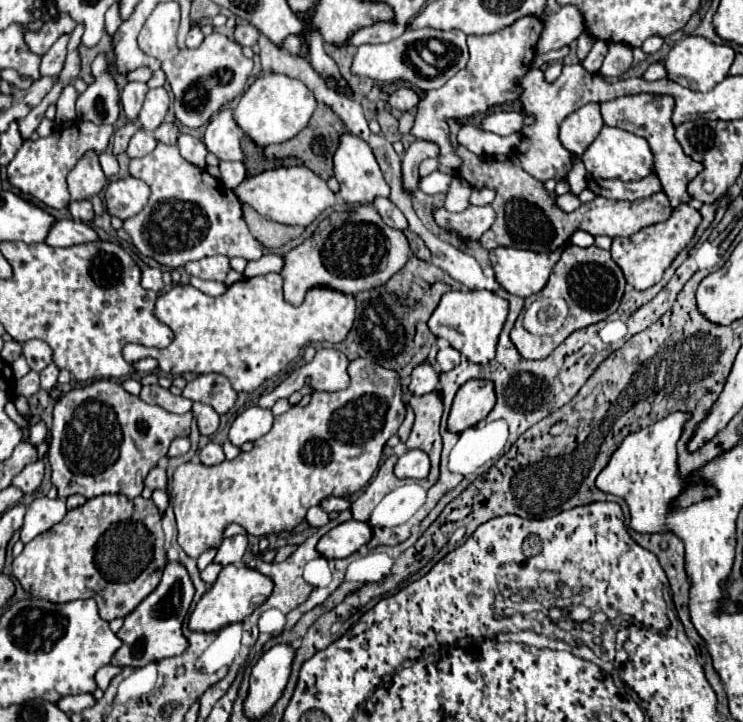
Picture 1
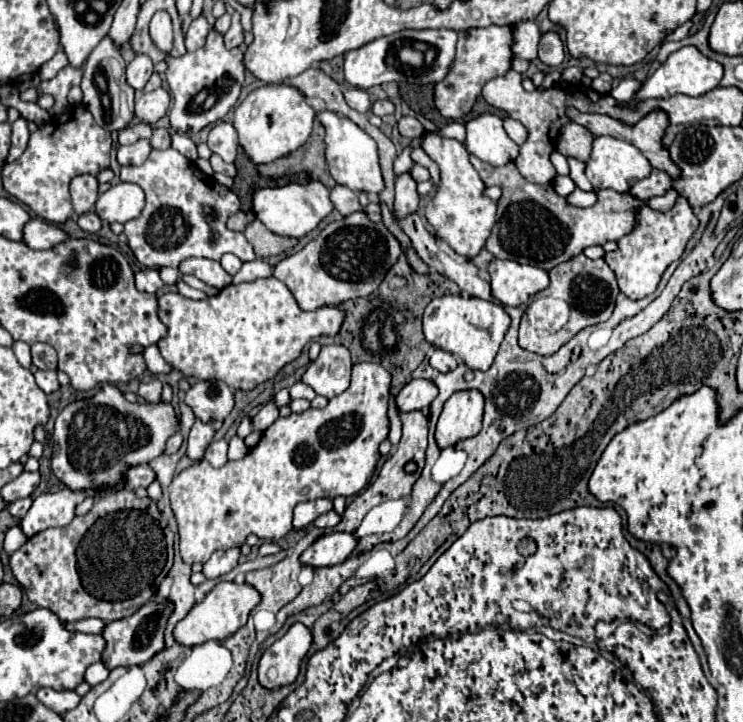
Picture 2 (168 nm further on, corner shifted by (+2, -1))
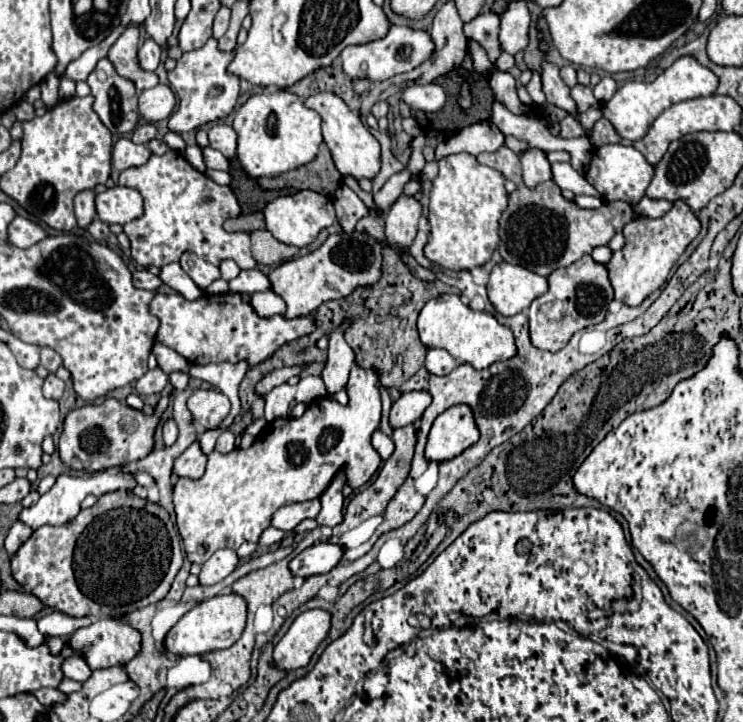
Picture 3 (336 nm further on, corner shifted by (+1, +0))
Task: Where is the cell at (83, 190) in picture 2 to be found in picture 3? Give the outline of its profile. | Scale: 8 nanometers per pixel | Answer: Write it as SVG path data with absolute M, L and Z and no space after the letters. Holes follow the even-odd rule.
M83 190L75 196L75 218L77 218L77 226L79 228L87 228L87 224L91 224L91 220L95 220L97 212L95 212L95 192L93 190Z

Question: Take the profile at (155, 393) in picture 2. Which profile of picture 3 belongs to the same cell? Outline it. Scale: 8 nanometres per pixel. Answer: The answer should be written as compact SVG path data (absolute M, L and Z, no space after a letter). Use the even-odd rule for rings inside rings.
M157 366L155 370L149 370L143 378L137 380L135 390L137 394L155 394L155 392L161 392L167 382L169 382L169 376Z

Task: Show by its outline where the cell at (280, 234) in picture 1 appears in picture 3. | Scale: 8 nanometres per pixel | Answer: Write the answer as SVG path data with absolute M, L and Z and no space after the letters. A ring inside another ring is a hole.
M257 230L251 234L251 250L253 250L255 262L263 264L263 266L281 264L299 254L299 248L287 246L287 244L275 240L273 234L267 230Z

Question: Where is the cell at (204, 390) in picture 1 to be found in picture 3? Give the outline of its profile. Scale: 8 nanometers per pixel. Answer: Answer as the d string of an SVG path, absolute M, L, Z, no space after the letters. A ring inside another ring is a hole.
M197 390L187 402L195 422L203 428L217 428L229 414L229 398L217 390Z

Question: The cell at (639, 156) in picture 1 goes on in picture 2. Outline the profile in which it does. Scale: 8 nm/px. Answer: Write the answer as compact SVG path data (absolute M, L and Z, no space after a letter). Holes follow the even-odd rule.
M602 135L602 137L596 137L594 139L592 155L590 155L590 161L586 165L586 177L594 185L594 191L614 189L618 193L624 193L634 183L638 183L640 179L648 177L650 173L652 173L652 165L642 155L642 151L638 147L634 147L634 145L626 143L626 141L620 141L616 137L610 137L610 135Z

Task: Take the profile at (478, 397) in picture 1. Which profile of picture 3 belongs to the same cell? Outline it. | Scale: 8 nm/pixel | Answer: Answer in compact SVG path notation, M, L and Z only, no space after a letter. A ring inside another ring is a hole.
M465 404L451 406L435 418L427 438L425 458L429 462L451 460L469 446L473 446L477 440L479 430L475 426L471 408Z

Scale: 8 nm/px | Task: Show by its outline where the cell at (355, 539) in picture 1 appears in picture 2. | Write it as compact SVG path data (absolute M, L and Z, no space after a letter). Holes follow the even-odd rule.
M332 531L328 535L318 537L314 545L310 545L302 553L300 561L310 567L332 567L346 561L356 545L358 545L358 539L354 537L354 533Z

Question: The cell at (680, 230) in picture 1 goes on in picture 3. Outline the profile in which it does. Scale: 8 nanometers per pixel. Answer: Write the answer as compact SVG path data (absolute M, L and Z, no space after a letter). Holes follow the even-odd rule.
M683 200L673 202L673 208L661 218L631 220L623 228L625 246L619 252L613 252L613 258L605 264L615 290L615 298L627 306L639 306L651 292L659 290L667 282L673 264L685 252L689 242L699 234L699 228L701 226L697 216Z

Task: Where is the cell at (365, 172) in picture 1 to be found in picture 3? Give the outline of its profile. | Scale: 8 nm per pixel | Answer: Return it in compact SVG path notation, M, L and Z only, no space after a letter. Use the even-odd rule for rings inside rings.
M333 92L313 94L305 100L305 106L313 108L315 112L321 114L325 144L329 146L329 150L333 154L333 162L343 176L351 174L359 180L359 178L373 178L379 172L379 154L381 154L379 142L363 126L361 118L355 112L351 112L351 108L337 94L333 94Z

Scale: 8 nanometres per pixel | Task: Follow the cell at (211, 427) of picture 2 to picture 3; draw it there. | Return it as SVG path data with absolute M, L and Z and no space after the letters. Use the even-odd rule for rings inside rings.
M195 440L177 460L173 466L173 474L179 478L191 478L197 480L203 476L205 472L205 464L207 464L207 456L201 452L199 442Z

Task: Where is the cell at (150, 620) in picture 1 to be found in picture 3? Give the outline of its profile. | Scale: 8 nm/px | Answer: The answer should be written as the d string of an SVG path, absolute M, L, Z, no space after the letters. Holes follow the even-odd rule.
M103 618L103 620L95 620L87 628L75 630L69 638L69 646L75 648L75 652L85 658L85 662L89 664L91 670L109 668L109 666L117 666L117 664L123 666L141 650L141 634L119 618Z

